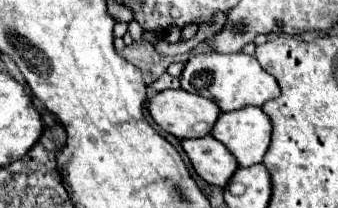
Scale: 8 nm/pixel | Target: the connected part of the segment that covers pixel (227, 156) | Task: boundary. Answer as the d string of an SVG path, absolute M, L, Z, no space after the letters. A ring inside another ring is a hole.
M206 135L202 139L184 139L182 149L186 151L194 171L210 185L226 187L226 183L238 169L232 153L212 135Z

